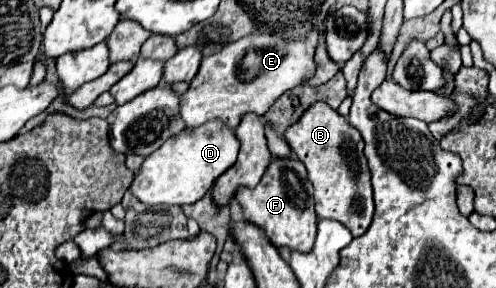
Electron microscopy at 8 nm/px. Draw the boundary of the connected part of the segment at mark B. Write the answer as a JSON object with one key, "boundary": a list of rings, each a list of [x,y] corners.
{"boundary":[[[316,102],[296,124],[286,130],[286,142],[290,144],[292,154],[304,162],[308,170],[308,180],[314,186],[318,218],[332,218],[342,222],[352,232],[352,236],[364,234],[372,222],[374,202],[360,132],[352,128],[348,120],[336,110],[324,102]]]}

